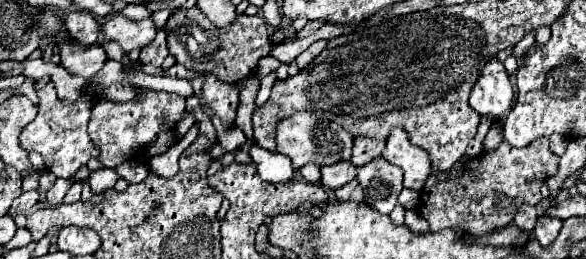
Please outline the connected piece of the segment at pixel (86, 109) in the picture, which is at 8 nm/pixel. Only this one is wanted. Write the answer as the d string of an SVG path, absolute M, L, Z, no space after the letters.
M50 81L44 89L38 91L38 115L36 119L22 131L20 135L20 145L26 151L38 151L44 159L44 165L48 171L52 171L56 177L74 177L82 165L86 165L92 157L98 157L100 151L98 147L90 141L86 127L90 119L90 109L106 99L106 101L132 101L136 99L136 85L132 83L118 83L110 85L106 89L92 89L92 91L82 91L82 95L74 103L62 103L58 99L58 93L54 89L54 83Z

